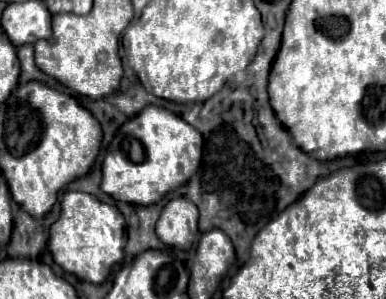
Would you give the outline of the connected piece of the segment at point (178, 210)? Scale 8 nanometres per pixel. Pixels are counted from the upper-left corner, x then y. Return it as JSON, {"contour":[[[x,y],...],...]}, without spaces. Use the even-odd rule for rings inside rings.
{"contour":[[[187,198],[169,200],[157,220],[157,236],[163,244],[189,250],[197,238],[197,206]]]}

